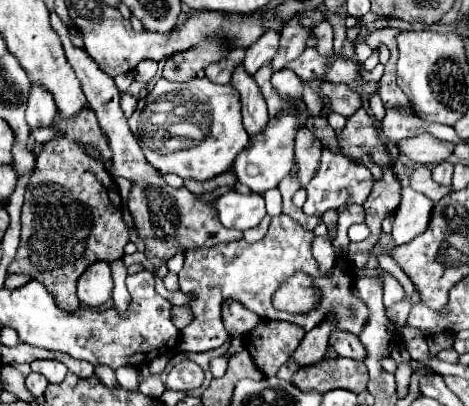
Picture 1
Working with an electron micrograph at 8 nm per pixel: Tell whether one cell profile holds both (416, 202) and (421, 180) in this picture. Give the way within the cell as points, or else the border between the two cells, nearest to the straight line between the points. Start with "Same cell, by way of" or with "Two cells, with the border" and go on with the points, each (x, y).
Two cells, with the border (410, 186), (415, 191), (420, 191), (421, 193), (424, 193), (429, 199), (431, 199), (431, 201), (434, 201), (436, 204)

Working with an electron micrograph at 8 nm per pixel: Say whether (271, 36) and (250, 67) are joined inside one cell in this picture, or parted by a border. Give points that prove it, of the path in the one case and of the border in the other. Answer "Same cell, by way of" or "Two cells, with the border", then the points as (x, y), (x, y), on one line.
Same cell, by way of (256, 51)

